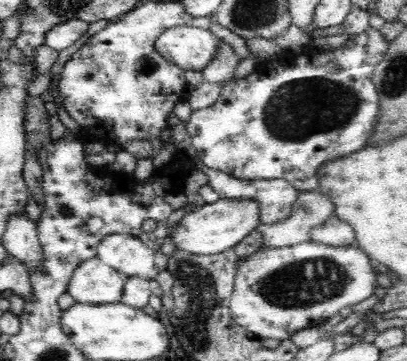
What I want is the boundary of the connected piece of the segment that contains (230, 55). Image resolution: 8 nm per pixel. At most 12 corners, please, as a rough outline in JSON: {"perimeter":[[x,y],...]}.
{"perimeter":[[221,40],[215,59],[203,69],[203,81],[235,80],[239,60]]}

